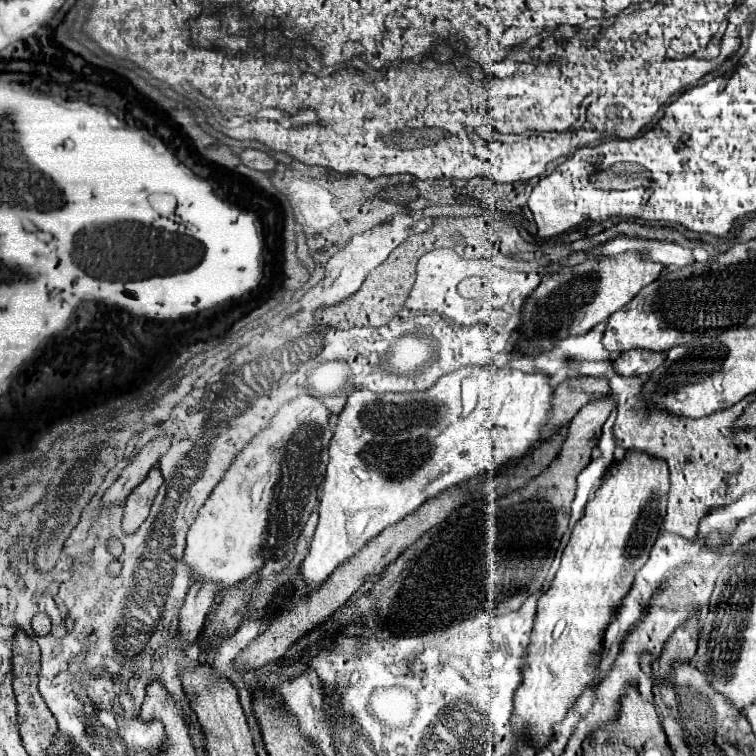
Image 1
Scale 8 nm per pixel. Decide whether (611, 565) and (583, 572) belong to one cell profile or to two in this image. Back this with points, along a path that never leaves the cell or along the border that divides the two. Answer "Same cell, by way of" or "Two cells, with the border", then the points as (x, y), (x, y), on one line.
Same cell, by way of (597, 575)

